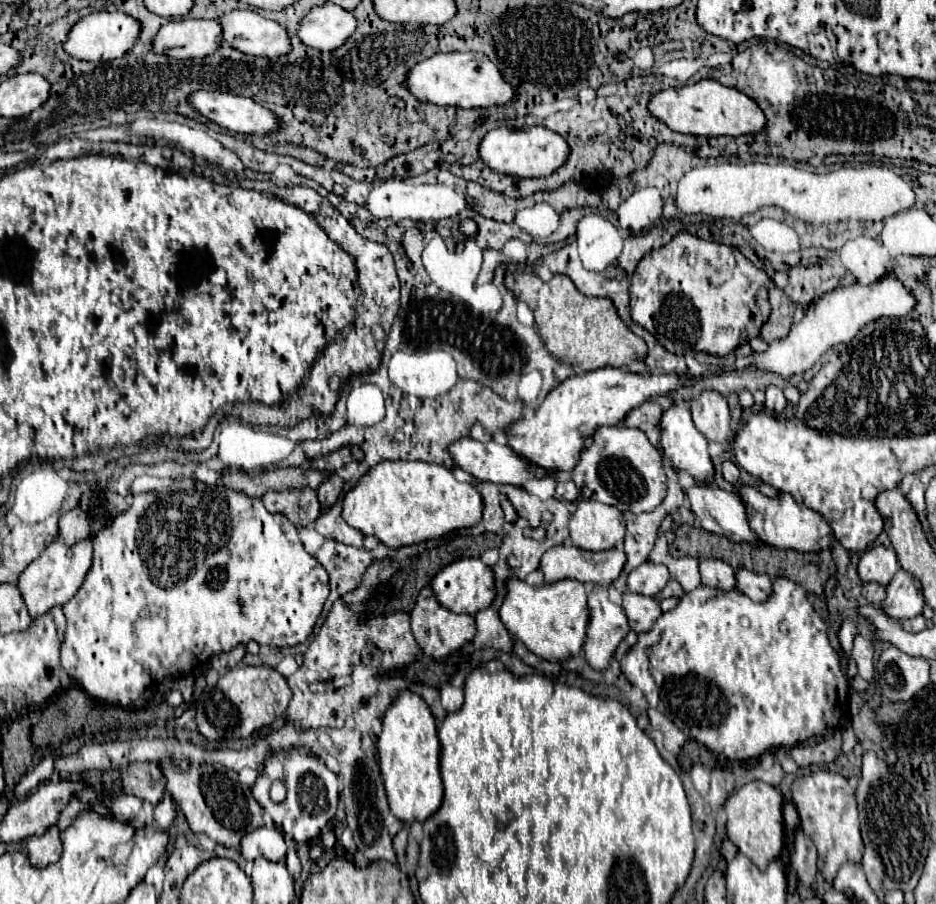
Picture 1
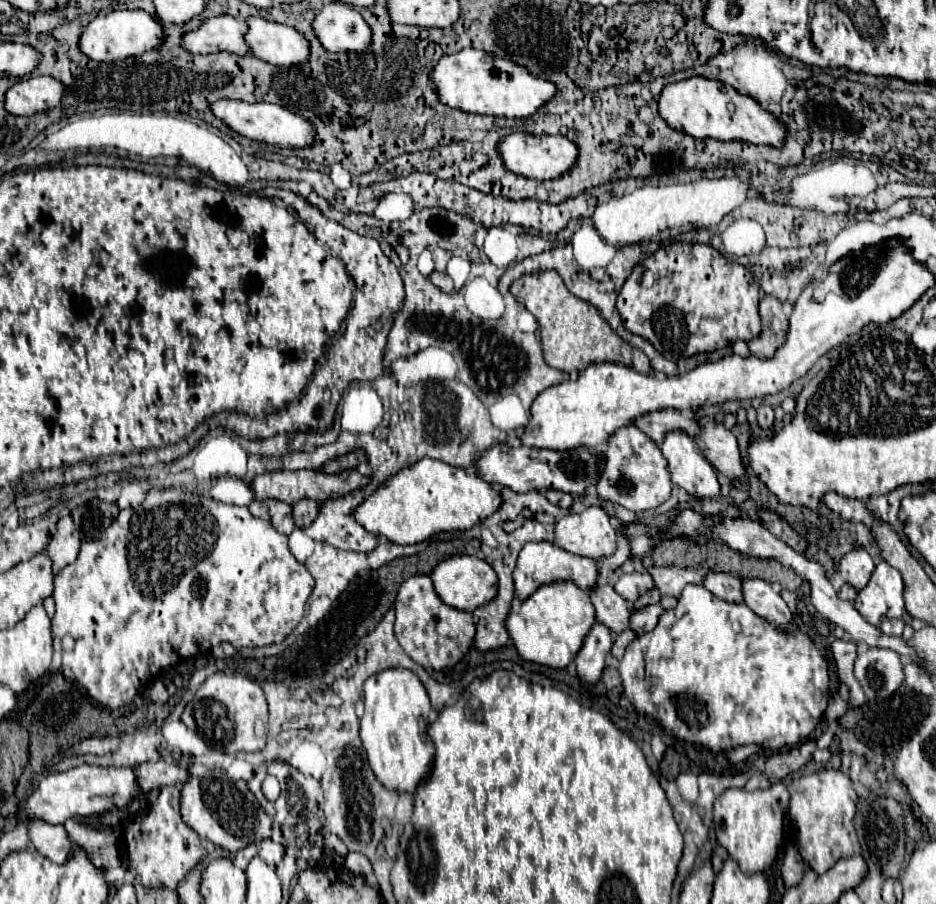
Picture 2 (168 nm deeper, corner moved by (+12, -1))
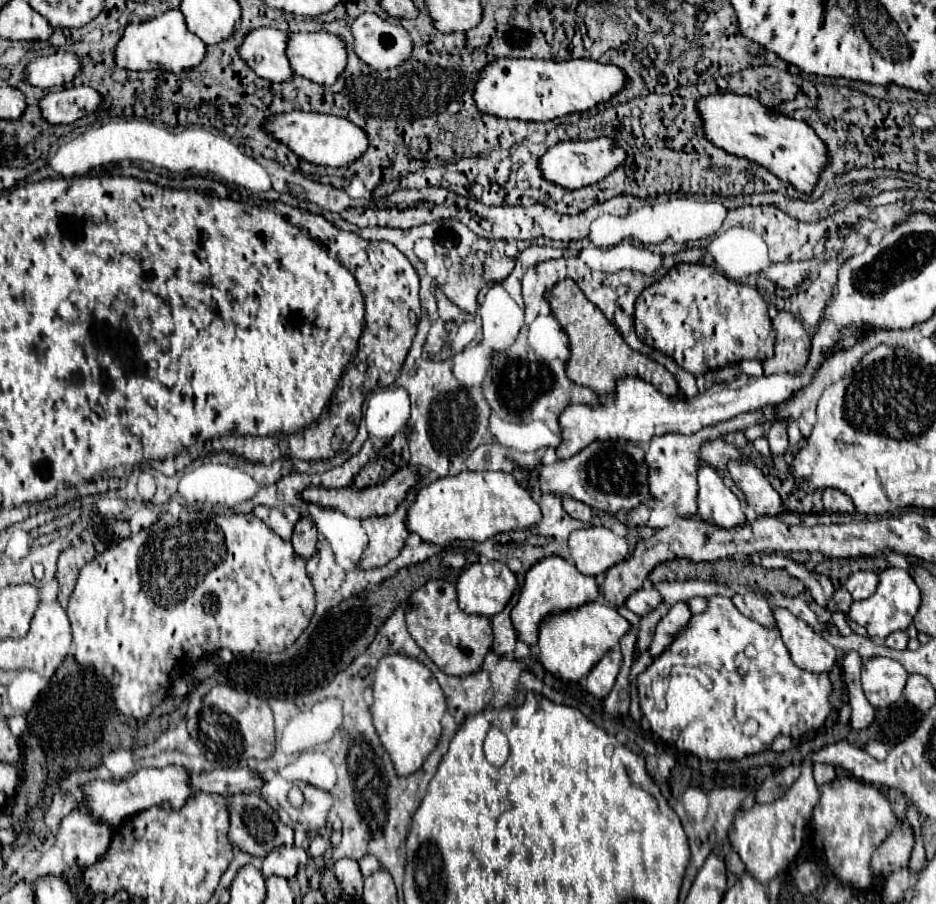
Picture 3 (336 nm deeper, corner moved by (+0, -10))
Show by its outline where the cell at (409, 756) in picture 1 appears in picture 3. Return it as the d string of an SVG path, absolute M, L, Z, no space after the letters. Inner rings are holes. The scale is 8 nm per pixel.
M400 653L384 655L378 661L372 687L374 703L370 709L380 741L386 747L396 773L410 775L422 767L442 735L440 721L446 711L444 693L424 663Z

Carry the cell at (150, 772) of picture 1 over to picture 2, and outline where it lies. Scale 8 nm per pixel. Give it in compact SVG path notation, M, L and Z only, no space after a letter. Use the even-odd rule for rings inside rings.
M164 760L142 762L134 770L136 770L138 786L140 786L140 796L146 796L152 790L160 790L164 786L182 784L188 778L186 768L180 768L178 764L168 764Z

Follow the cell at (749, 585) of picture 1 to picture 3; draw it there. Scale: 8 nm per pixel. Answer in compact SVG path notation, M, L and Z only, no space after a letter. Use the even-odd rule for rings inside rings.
M774 607L774 617L792 661L804 671L830 673L836 663L836 649L790 611Z

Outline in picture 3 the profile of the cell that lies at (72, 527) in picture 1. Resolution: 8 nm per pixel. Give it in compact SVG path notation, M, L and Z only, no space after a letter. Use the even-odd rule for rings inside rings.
M82 543L78 547L70 547L66 551L62 551L60 559L58 559L58 573L56 573L56 579L60 583L60 595L58 595L58 601L62 607L68 605L68 599L74 591L74 585L76 585L76 579L78 579L78 573L80 569L90 563L94 559L96 551L90 543Z

